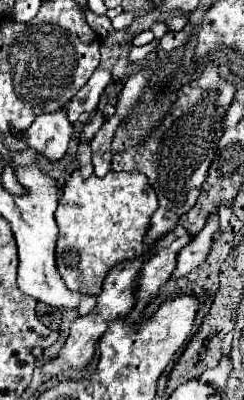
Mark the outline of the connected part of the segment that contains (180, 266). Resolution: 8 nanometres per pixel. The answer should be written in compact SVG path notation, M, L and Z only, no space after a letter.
M211 214L211 232L203 230L199 232L179 254L177 254L177 268L173 270L173 278L187 276L191 270L195 270L199 264L205 262L209 250L211 250L211 238L217 230L217 214Z

